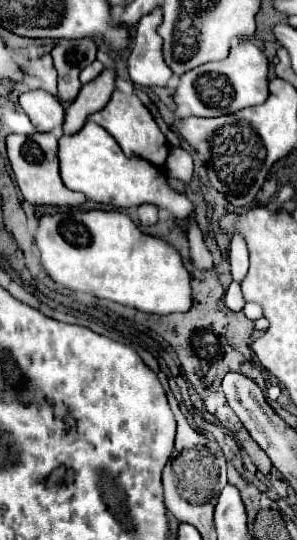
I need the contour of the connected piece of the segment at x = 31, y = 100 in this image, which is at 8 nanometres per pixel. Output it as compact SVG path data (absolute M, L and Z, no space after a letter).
M27 91L19 97L19 105L29 115L35 129L41 133L53 131L65 119L63 105L47 91Z

